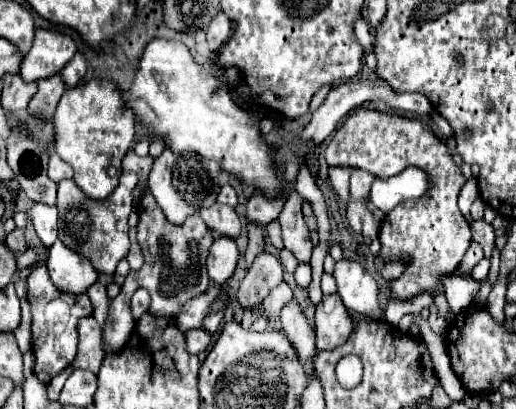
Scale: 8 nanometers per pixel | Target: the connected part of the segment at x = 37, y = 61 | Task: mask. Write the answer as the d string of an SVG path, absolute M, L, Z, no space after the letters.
M36 29L34 45L24 55L20 73L28 81L40 81L50 77L66 67L66 63L74 57L76 43L70 35L60 31Z

